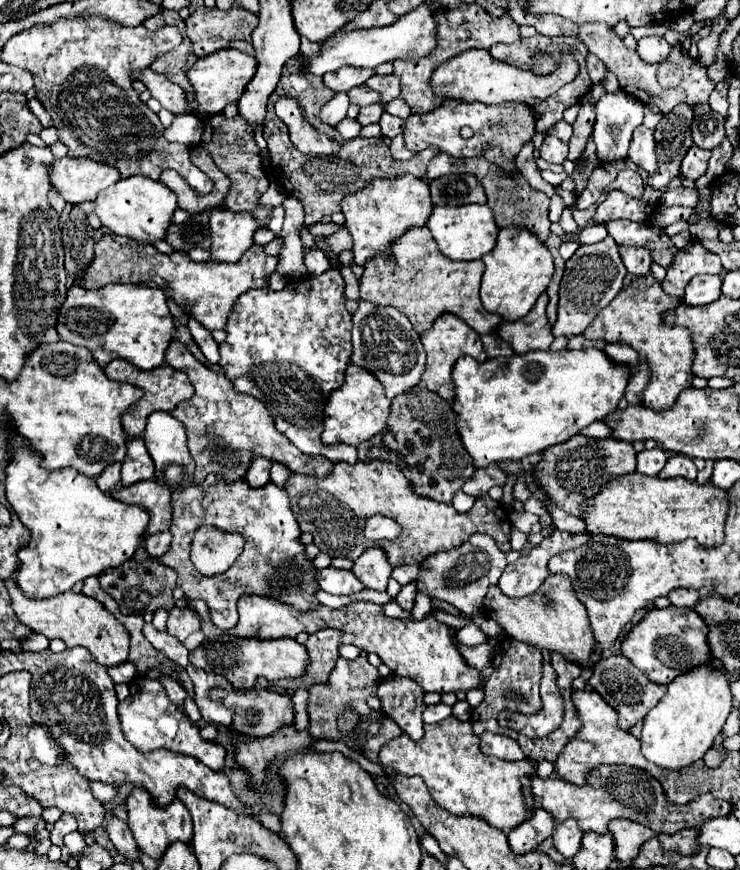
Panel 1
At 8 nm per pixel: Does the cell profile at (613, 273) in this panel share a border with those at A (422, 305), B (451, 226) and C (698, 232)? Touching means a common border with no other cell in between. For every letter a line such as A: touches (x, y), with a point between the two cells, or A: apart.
A: apart
B: apart
C: apart

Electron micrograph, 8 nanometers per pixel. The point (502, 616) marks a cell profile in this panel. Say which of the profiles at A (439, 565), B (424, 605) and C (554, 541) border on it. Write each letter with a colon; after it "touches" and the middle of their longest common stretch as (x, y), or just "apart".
A: touches (486, 594)
B: apart
C: touches (522, 596)

